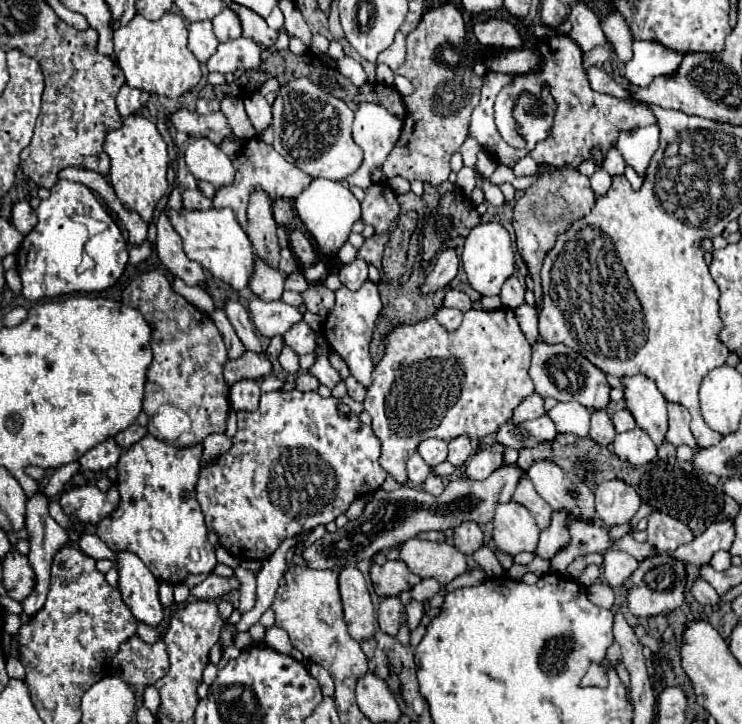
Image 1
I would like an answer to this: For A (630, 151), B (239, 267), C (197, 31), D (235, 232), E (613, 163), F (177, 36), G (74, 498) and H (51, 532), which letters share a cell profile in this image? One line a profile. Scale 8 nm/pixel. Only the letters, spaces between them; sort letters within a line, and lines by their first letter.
A
B D
C
E
F
G
H

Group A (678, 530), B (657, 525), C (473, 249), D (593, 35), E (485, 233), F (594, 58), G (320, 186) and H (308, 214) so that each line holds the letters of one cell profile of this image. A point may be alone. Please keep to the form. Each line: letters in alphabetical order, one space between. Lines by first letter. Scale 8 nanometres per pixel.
A B
C E
D
F
G H

